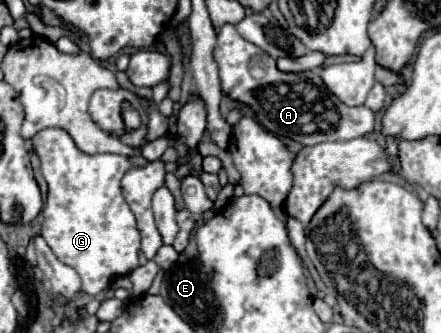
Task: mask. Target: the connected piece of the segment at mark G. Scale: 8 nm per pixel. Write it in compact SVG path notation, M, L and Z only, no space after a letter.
M42 129L36 137L32 137L32 143L34 143L34 151L38 153L38 157L40 157L40 161L42 161L42 175L44 175L44 179L46 179L46 183L48 183L48 197L46 197L46 205L44 205L44 223L42 223L40 235L44 237L46 245L52 249L52 253L54 253L62 263L66 263L66 265L70 265L72 269L78 271L78 275L80 275L80 279L82 279L82 291L86 291L88 295L96 295L96 293L104 291L116 277L120 277L120 275L130 275L130 273L138 267L140 235L138 235L138 229L136 229L136 219L134 219L134 215L132 215L132 211L130 211L130 207L128 207L128 203L124 201L122 191L120 191L120 179L122 179L124 173L132 167L132 163L130 163L124 155L120 154L110 155L110 153L106 153L106 155L99 155L105 153L98 153L97 155L86 155L86 153L82 153L82 151L76 149L72 137L70 137L68 133L64 133L64 129Z

